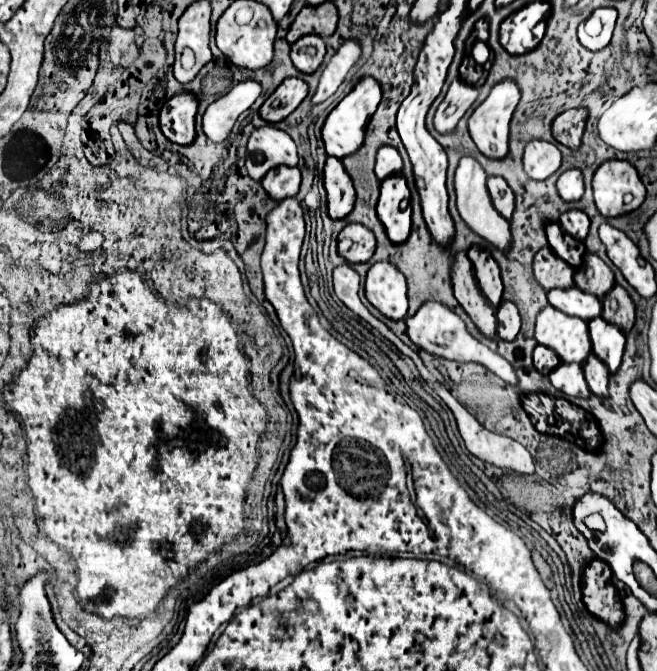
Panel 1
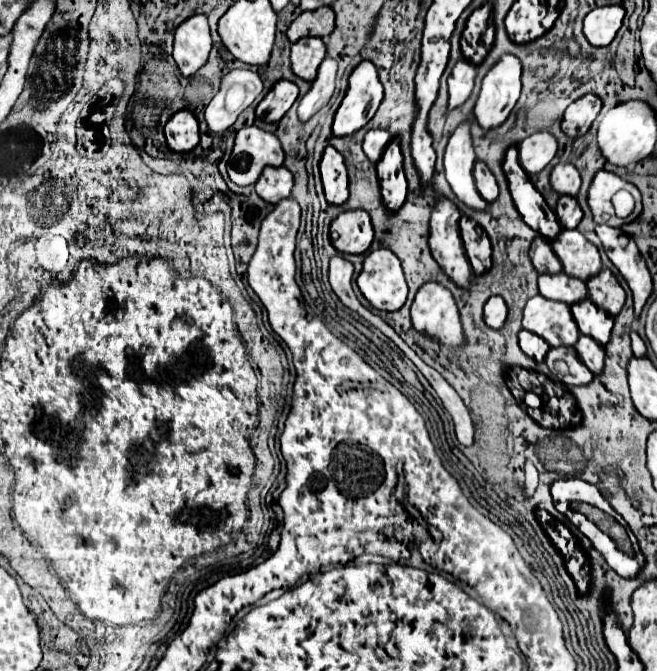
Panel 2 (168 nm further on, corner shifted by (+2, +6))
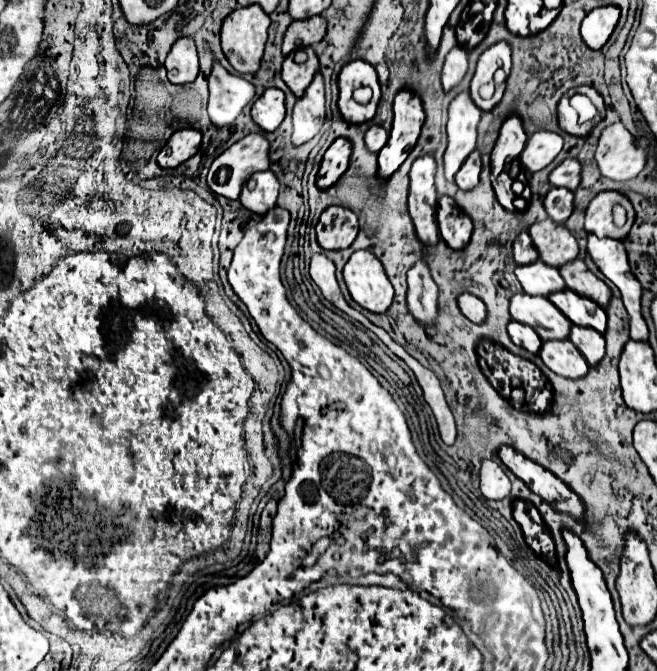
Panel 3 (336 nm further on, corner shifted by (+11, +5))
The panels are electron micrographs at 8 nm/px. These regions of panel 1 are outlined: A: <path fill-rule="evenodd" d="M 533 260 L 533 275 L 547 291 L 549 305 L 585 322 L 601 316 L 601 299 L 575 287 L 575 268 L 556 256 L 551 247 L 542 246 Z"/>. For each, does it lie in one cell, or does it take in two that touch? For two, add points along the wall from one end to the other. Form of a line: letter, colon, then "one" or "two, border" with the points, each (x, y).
A: two, border (574, 287), (555, 287), (547, 292)

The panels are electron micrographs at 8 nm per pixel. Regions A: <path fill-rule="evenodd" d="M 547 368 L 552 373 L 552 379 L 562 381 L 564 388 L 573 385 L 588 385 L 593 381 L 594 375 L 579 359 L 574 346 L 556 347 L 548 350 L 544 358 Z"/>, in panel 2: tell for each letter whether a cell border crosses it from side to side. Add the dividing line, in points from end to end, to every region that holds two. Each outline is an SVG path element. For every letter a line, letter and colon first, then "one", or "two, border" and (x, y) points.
A: one

